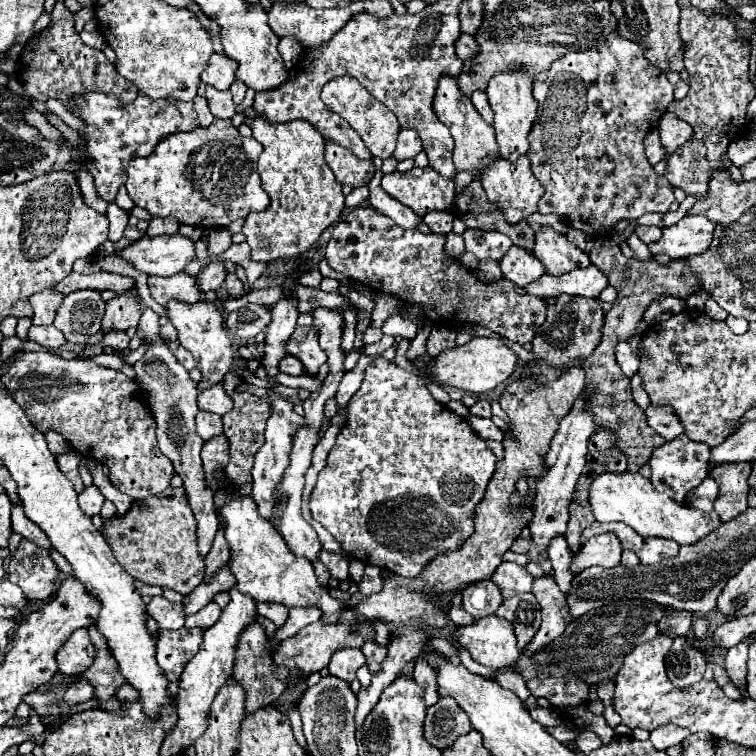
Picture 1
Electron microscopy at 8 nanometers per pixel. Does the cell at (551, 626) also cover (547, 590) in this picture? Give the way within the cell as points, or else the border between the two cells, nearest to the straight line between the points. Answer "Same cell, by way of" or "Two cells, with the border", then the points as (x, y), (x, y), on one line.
Same cell, by way of (552, 608)

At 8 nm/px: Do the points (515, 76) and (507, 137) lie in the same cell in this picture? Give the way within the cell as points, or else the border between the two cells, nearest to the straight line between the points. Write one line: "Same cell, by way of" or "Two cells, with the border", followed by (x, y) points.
Same cell, by way of (512, 96), (508, 116)

